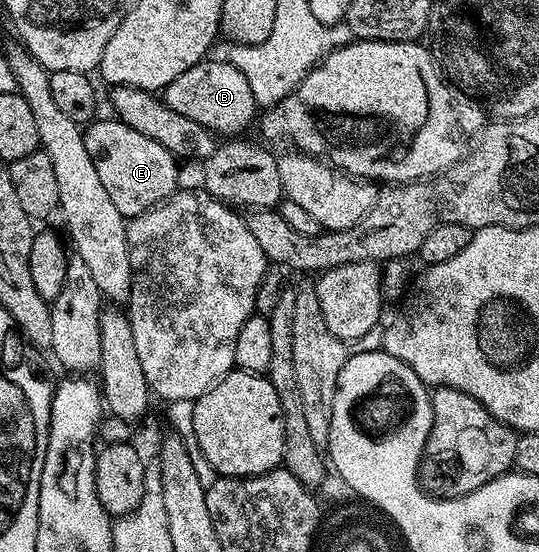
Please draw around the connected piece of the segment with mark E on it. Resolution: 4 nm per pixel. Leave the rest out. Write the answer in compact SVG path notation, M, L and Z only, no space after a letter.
M93 121L84 130L86 152L90 152L90 160L94 160L94 168L114 208L118 208L123 218L131 220L167 202L181 185L177 158L162 144L154 144L154 140L142 136L142 132L134 132L122 121L100 121Z

